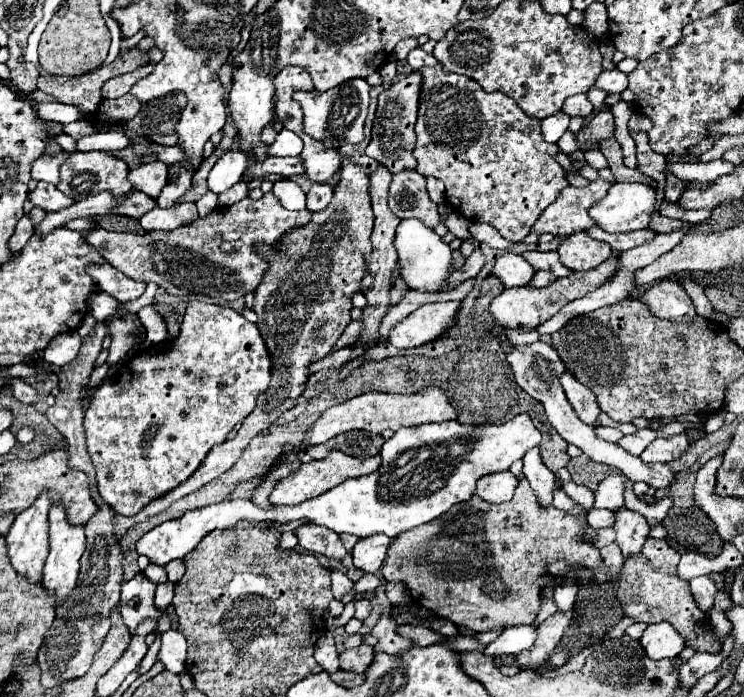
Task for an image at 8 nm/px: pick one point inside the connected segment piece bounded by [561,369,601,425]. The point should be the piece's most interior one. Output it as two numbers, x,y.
583,401

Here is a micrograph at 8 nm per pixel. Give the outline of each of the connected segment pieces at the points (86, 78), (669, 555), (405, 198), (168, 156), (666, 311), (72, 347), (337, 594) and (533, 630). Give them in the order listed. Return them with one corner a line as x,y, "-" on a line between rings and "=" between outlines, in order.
133,47
133,61
113,61
109,65
103,65
103,67
99,67
99,69
95,69
91,73
79,75
79,77
51,77
51,75
41,75
39,77
39,89
45,91
47,95
55,97
55,101
59,101
59,103
67,103
67,105
79,107
79,111
81,111
81,115
85,115
85,119
95,121
97,119
97,111
99,111
103,83
109,81
109,79
113,79
113,77
117,77
117,75
135,71
137,67
143,67
147,63
149,63
149,51
=
649,537
643,553
639,557
631,557
623,565
623,573
619,579
617,599
625,611
625,615
643,621
643,623
671,623
679,633
683,633
685,645
693,647
701,653
719,653
717,651
717,637
715,627
707,613
701,613
691,597
689,583
677,577
677,563
679,553
667,545
667,541
=
403,169
393,175
389,185
389,207
399,219
419,219
427,227
435,227
441,219
437,203
425,191
425,177
413,169
=
153,145
153,153
163,161
163,163
185,163
185,151
179,147
163,147
163,145
=
659,281
641,297
641,301
649,305
651,313
655,313
661,319
671,321
695,319
693,301
677,281
=
71,333
71,335
59,335
55,337
43,351
43,361
53,365
53,367
61,367
65,365
67,361
73,361
81,349
81,343
83,339
77,335
77,333
=
339,571
331,572
331,589
335,599
341,599
347,591
351,591
353,583
=
537,623
529,625
515,625
507,627
493,643
487,645
485,655
519,655
521,651
529,649
537,639

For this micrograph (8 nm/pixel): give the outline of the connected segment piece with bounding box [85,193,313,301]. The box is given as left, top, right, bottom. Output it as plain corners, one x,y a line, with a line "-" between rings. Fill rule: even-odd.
265,193
257,201
245,197
231,207
217,207
207,217
173,231
147,231
145,235
135,235
103,231
97,227
89,231
85,241
127,277
141,283
153,281
169,295
183,297
189,293
203,293
235,301
247,293
255,293
269,269
269,263
253,251
253,245
279,245
289,231
307,225
311,215
309,209
289,211
273,193

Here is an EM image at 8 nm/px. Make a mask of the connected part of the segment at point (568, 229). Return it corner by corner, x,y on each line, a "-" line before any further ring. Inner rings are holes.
595,179
583,189
567,185
559,193
559,197
541,213
531,231
565,237
593,227
595,221
589,219
589,207
595,201
601,201
607,195
609,187
611,183
605,179

